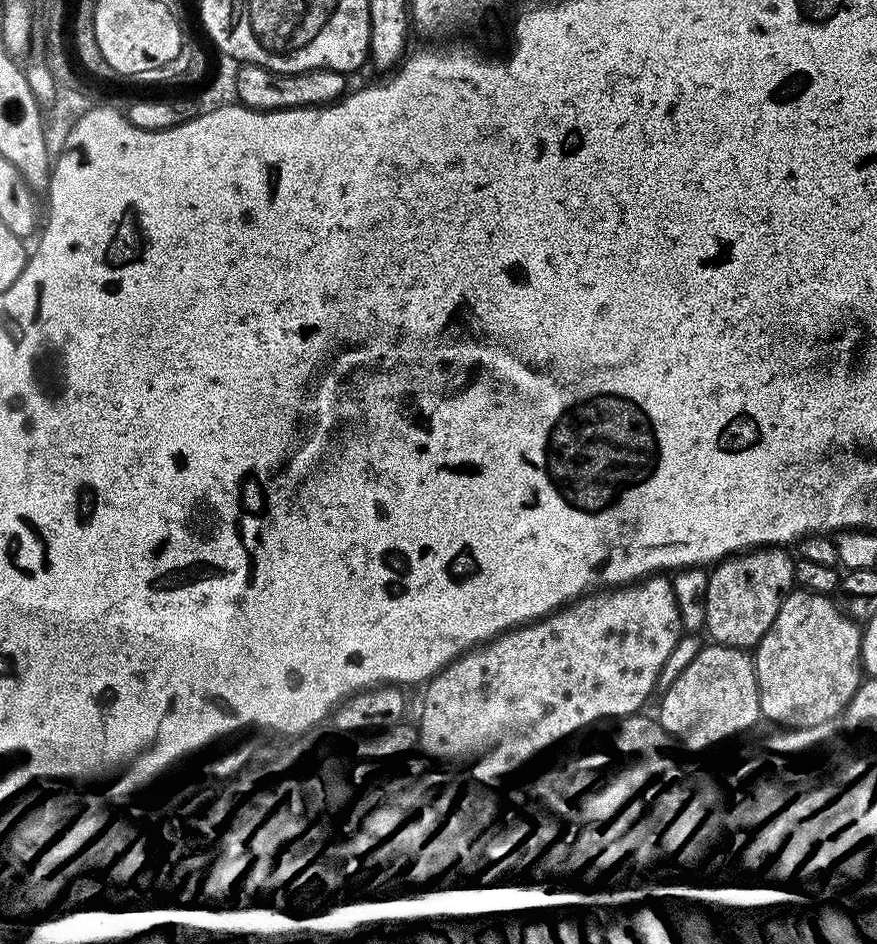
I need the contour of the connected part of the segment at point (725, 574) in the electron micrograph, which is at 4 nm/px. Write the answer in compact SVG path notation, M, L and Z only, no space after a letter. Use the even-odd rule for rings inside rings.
M766 546L722 560L715 565L708 577L705 610L710 614L710 628L716 632L756 632L770 630L774 618L778 618L780 604L793 591L794 562L785 549Z

